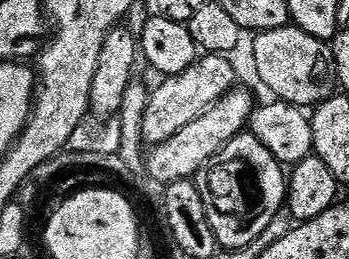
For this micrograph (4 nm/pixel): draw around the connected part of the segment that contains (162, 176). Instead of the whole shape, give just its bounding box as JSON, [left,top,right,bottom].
[146,91,254,185]

